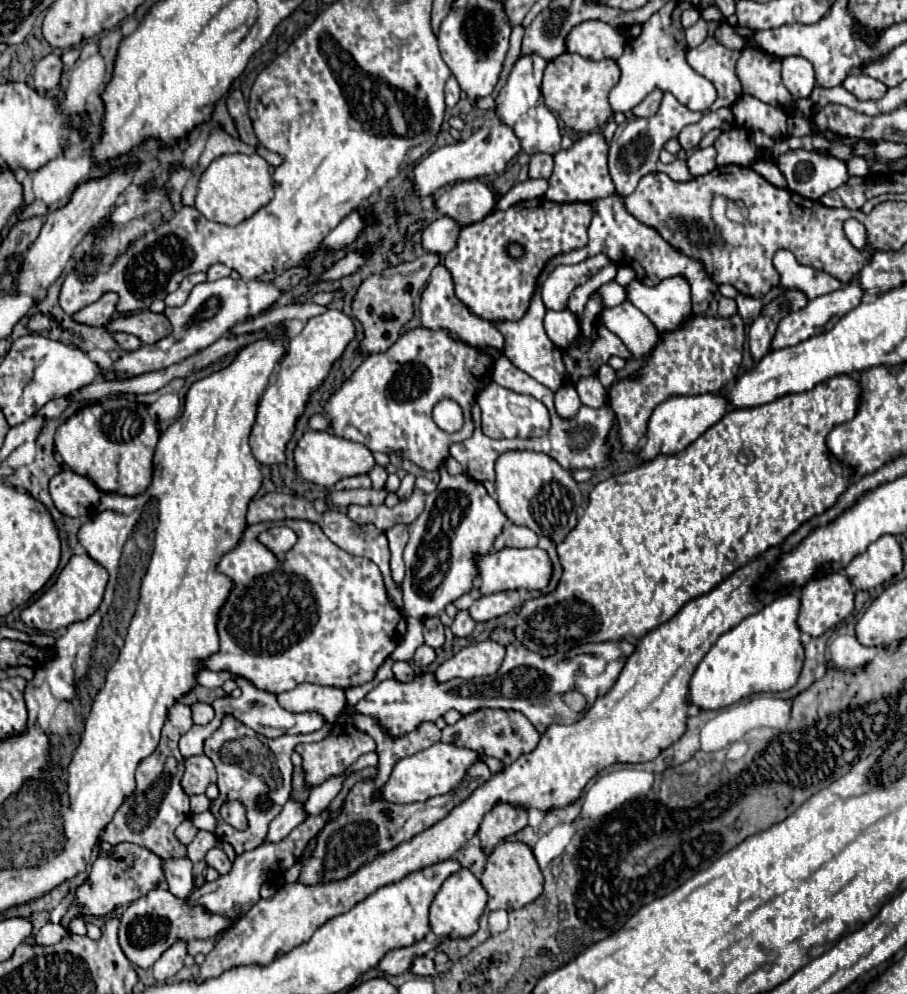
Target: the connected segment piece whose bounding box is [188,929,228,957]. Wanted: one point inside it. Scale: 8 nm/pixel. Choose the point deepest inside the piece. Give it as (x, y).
(196, 946)

